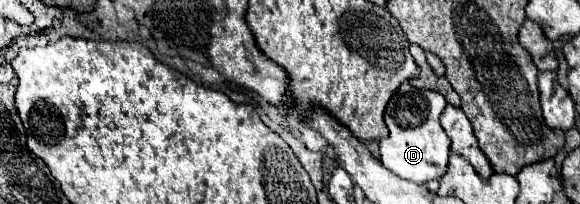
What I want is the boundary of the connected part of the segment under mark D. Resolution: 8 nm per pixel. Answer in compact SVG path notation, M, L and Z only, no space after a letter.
M408 81L398 87L386 109L386 127L390 135L380 141L380 161L386 169L414 183L440 179L448 167L450 139L440 127L440 115L446 107L442 93L414 89Z

